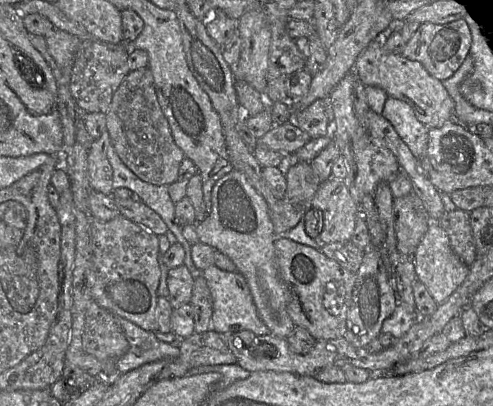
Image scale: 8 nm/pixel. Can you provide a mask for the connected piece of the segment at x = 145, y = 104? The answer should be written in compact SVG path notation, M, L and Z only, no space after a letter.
M148 67L130 71L113 95L105 113L111 145L122 162L141 180L169 186L179 180L179 168L185 158L175 143L167 118L159 104L154 78Z

